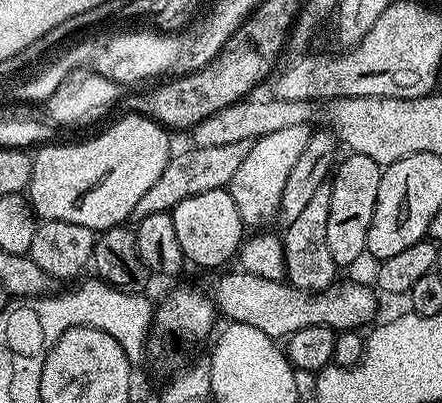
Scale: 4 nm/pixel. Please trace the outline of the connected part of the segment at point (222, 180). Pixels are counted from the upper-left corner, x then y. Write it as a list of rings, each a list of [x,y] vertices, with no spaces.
[[[241,141],[221,147],[189,147],[183,153],[175,152],[160,174],[160,179],[156,179],[156,183],[152,183],[152,187],[148,187],[146,194],[141,197],[140,203],[136,203],[133,220],[137,222],[148,215],[170,213],[177,205],[184,203],[184,199],[192,199],[192,195],[226,189],[232,175],[236,175],[240,168],[240,163],[244,163],[244,155],[248,155],[250,147],[251,142]]]

